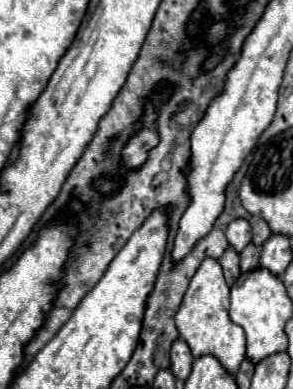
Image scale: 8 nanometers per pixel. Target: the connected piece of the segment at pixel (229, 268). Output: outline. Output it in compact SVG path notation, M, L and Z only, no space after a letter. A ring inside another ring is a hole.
M227 247L227 251L223 253L223 257L219 259L221 267L223 267L223 273L225 273L225 279L229 285L233 285L237 281L237 277L241 275L241 269L239 269L239 253L231 247Z

